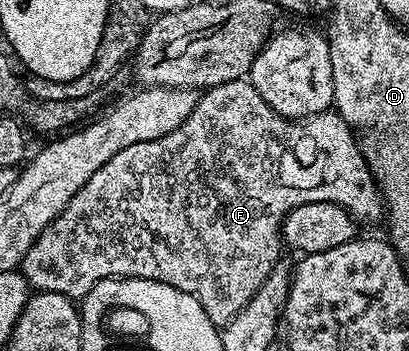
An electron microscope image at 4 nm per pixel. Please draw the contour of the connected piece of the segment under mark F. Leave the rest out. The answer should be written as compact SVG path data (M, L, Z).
M242 77L235 81L227 81L218 87L208 88L198 98L195 109L183 121L183 125L179 125L179 129L155 141L127 145L127 149L115 153L115 157L111 157L111 161L107 161L107 165L103 165L103 169L99 169L99 173L95 173L95 177L91 177L91 181L87 181L87 185L83 185L79 193L75 193L75 197L71 197L63 213L59 213L59 217L55 217L55 221L51 221L51 225L47 225L47 229L39 233L35 245L27 249L19 270L34 292L63 293L68 299L74 301L84 299L86 293L104 279L163 281L163 285L171 285L175 289L183 289L183 293L194 295L199 305L203 305L203 313L207 313L214 327L224 329L235 317L235 313L239 313L239 309L243 309L243 305L247 305L247 301L255 297L263 281L267 281L271 270L269 254L272 253L273 246L281 239L281 222L285 219L285 214L299 205L315 201L339 205L361 225L373 223L377 218L379 220L382 218L381 193L377 190L377 184L373 181L365 155L361 152L358 136L349 126L348 121L333 109L312 115L309 119L290 121L283 118L279 113L275 113L275 109L271 109L271 105L267 105L267 101L263 101L263 97L259 97L259 93L253 88L248 78Z

